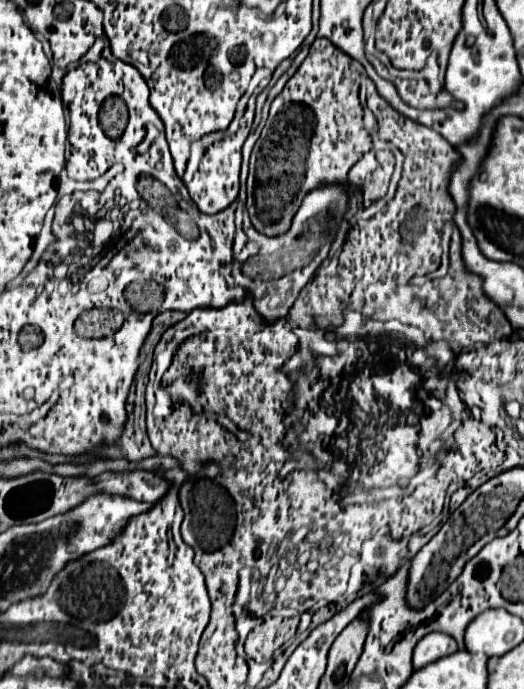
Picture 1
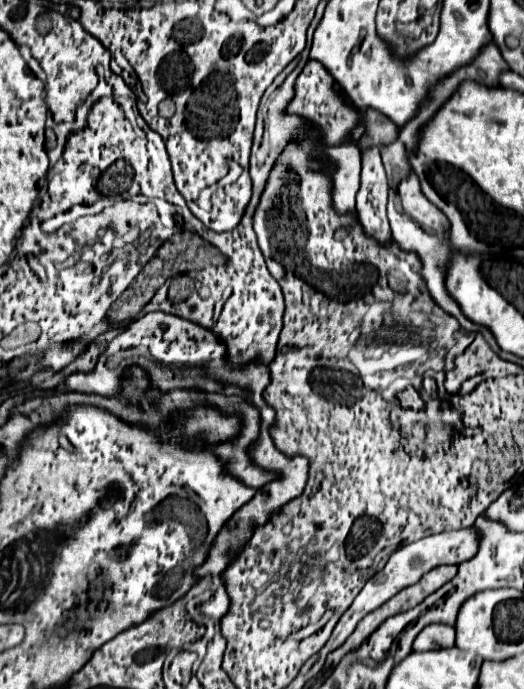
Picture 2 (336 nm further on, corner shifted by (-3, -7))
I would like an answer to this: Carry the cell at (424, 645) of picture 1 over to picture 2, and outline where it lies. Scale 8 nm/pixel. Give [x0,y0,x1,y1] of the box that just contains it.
[412,624,454,652]

